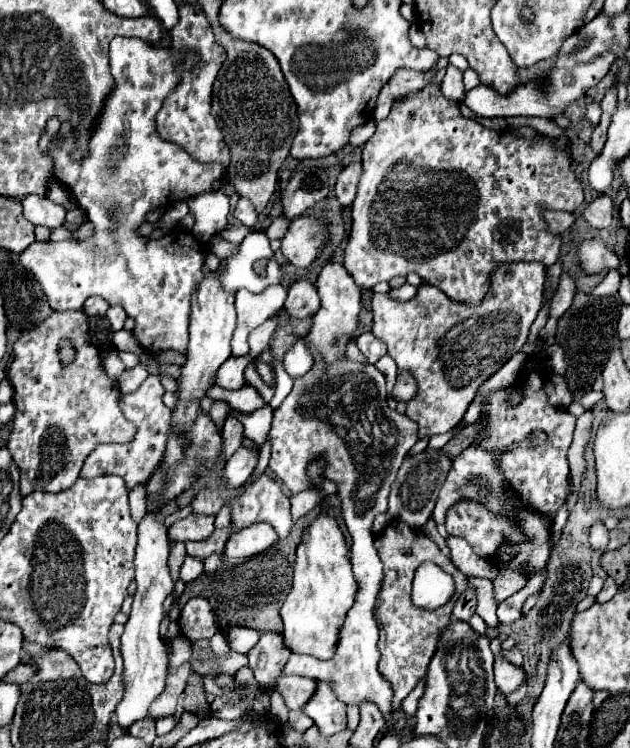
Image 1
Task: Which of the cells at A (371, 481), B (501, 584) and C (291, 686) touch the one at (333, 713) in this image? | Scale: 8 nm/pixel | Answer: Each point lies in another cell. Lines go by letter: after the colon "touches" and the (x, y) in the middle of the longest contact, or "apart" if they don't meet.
A: touches (333, 691)
B: apart
C: touches (311, 697)

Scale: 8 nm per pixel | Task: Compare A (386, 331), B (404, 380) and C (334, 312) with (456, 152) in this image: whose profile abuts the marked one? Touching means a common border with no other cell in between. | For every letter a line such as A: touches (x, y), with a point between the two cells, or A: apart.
A: touches (490, 281)
B: apart
C: touches (351, 277)

